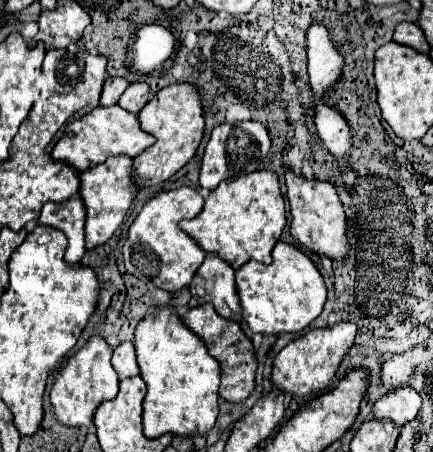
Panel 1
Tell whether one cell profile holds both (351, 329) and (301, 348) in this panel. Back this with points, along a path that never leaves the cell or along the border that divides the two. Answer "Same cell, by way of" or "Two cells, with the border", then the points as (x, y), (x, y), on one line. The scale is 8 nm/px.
Same cell, by way of (323, 347), (317, 355)

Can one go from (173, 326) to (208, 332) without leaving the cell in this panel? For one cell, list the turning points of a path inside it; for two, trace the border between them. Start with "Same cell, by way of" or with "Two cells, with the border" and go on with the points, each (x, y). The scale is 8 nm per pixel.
Two cells, with the border (183, 319), (185, 326), (188, 326), (188, 329), (191, 329), (203, 340), (204, 345), (207, 345), (209, 349), (209, 354), (219, 361), (221, 370)

